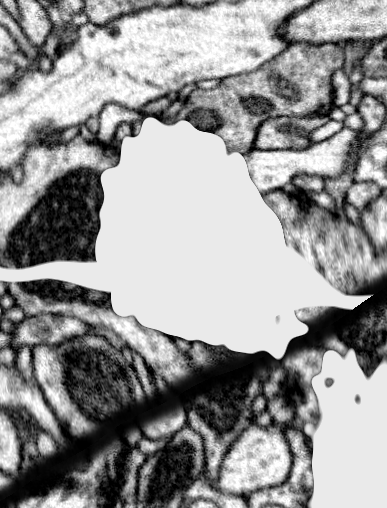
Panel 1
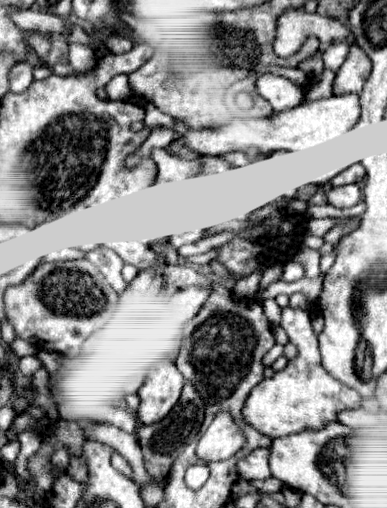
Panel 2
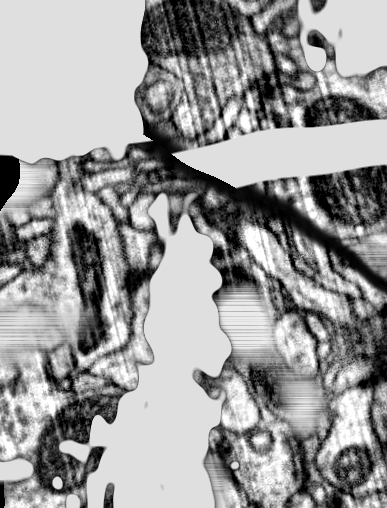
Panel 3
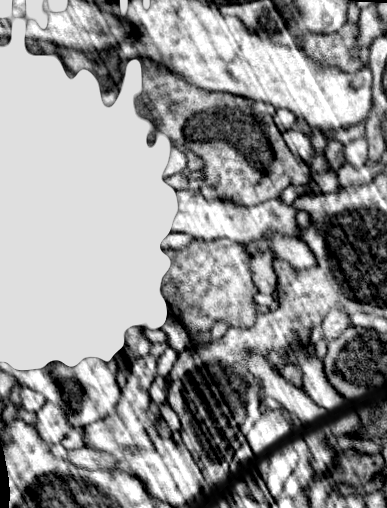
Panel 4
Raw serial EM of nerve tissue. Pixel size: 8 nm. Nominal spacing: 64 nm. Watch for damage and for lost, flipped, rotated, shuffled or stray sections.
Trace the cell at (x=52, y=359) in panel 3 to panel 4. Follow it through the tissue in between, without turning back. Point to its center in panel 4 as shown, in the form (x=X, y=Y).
(x=51, y=425)

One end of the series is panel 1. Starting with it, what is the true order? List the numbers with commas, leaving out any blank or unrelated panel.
1, 4, 2, 3

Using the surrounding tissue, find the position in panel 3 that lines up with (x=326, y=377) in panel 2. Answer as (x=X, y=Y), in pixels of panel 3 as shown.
(x=129, y=344)

